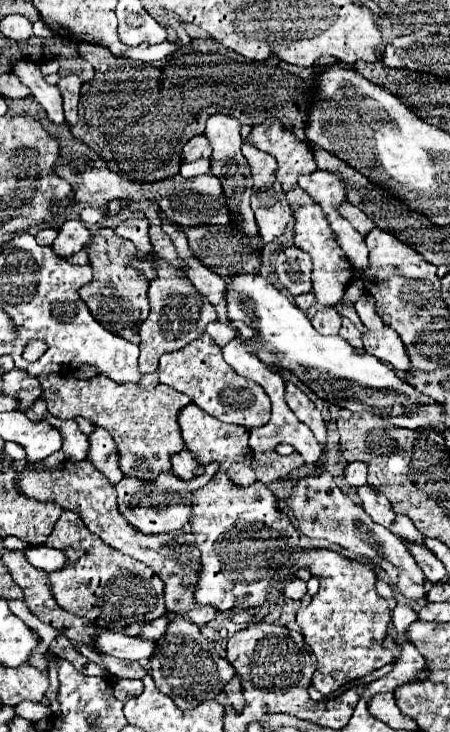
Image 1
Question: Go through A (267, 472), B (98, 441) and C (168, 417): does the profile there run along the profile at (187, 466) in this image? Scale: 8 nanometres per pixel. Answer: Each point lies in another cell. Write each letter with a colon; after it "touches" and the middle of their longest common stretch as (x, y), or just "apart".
A: apart
B: apart
C: touches (171, 455)

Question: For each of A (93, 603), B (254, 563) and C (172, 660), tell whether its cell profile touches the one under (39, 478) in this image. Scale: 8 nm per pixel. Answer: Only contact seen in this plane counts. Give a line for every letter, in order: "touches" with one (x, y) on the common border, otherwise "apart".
A: touches (122, 553)
B: touches (198, 580)
C: touches (194, 623)

